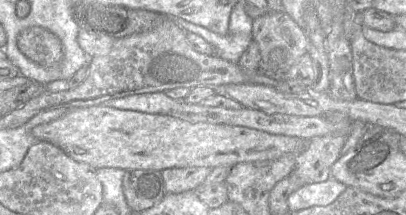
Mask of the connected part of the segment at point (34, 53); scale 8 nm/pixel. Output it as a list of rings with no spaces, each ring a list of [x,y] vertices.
[[[40,26],[22,29],[17,35],[17,46],[28,59],[46,68],[58,67],[64,57],[60,39]]]

